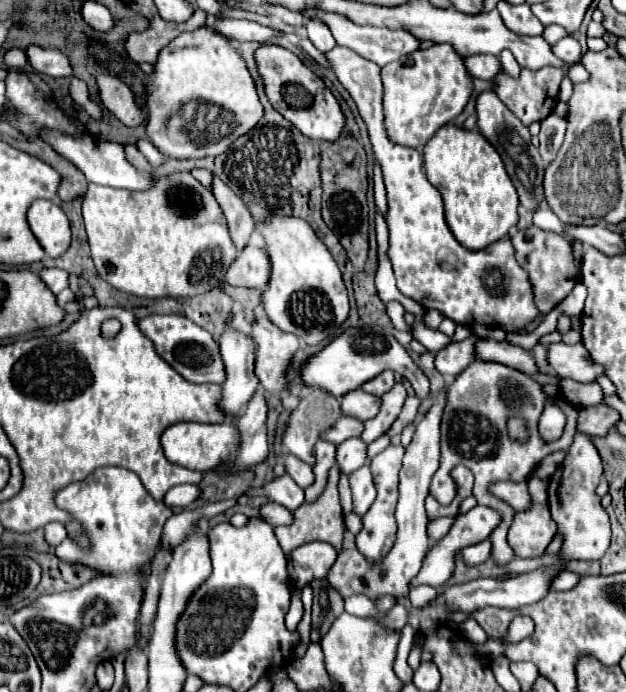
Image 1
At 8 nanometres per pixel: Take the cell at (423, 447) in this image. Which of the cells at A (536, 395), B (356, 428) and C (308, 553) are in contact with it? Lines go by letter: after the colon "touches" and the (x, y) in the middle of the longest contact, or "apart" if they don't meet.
A: touches (439, 443)
B: apart
C: touches (331, 565)

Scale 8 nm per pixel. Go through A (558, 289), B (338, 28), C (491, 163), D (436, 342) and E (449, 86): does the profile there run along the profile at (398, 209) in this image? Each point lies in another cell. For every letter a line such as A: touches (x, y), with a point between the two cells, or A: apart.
A: touches (527, 274)
B: touches (359, 54)
C: touches (445, 215)
D: touches (416, 300)
E: touches (384, 120)

